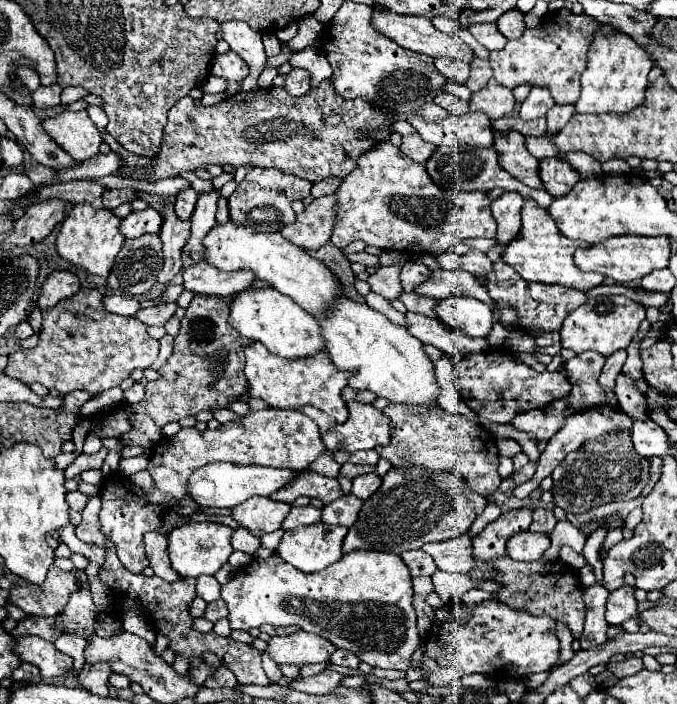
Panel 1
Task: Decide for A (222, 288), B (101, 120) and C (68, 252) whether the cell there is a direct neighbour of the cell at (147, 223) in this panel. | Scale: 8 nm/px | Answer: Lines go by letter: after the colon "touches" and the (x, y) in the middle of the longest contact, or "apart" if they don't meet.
A: apart
B: apart
C: touches (121, 230)

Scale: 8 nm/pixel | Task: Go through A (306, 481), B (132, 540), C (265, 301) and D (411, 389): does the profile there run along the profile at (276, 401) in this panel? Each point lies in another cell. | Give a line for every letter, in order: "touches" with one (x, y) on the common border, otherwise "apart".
A: apart
B: touches (284, 408)
C: touches (285, 357)
D: touches (337, 366)

